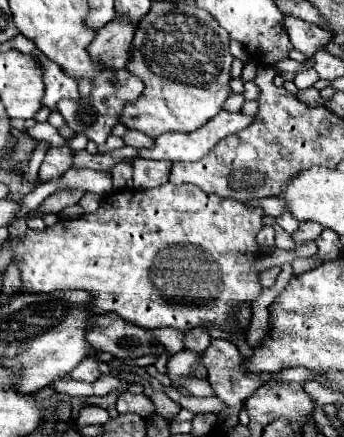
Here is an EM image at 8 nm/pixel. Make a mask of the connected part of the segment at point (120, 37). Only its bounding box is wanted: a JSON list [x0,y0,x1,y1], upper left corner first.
[90,18,136,68]

